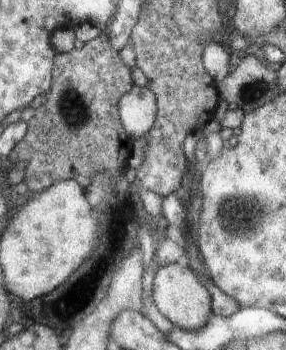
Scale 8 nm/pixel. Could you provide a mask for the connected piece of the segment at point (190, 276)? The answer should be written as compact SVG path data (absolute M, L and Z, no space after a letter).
M174 263L160 266L153 277L152 297L159 313L179 329L193 333L209 323L209 315L212 314L209 291L189 265Z

